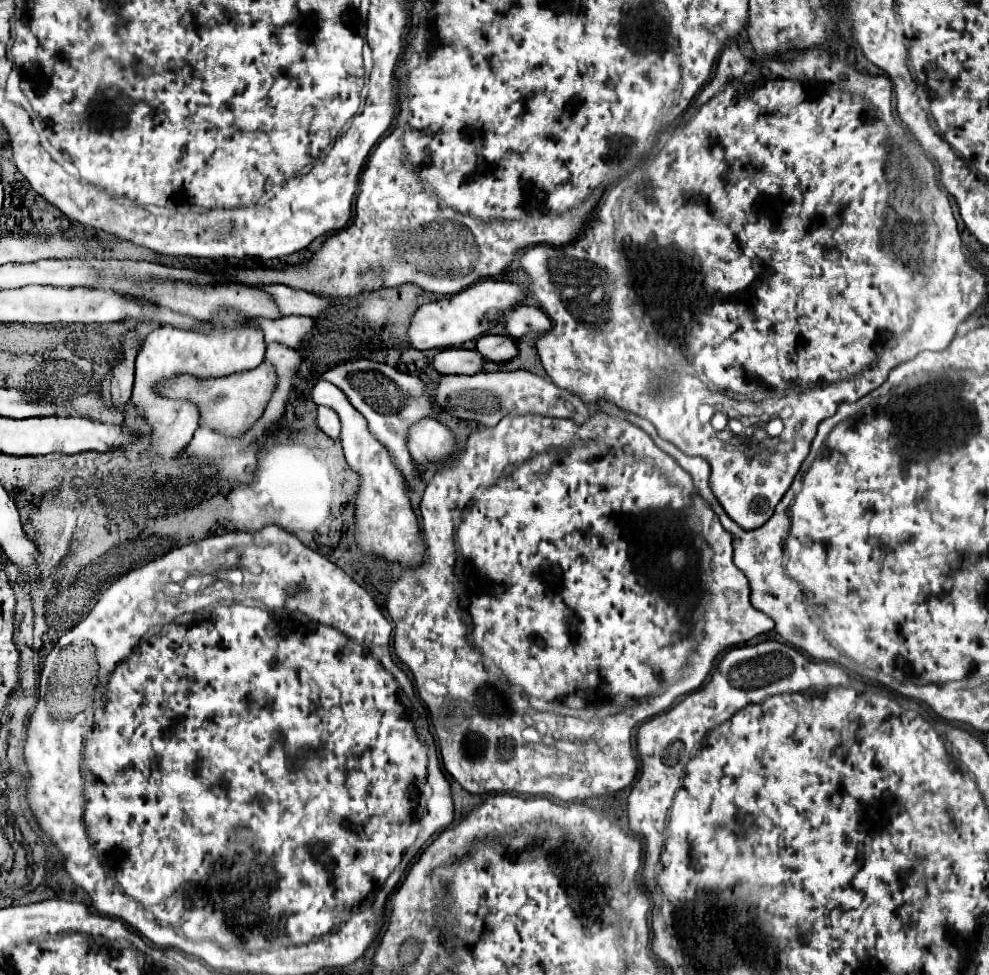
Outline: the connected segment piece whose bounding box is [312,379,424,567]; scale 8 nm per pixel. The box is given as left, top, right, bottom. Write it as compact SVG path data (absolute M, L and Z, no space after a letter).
M320 379L312 389L312 399L316 405L332 407L338 413L342 421L340 441L344 447L346 461L350 469L356 471L360 477L360 493L354 505L354 521L356 521L354 539L358 549L364 555L376 555L380 559L402 563L408 567L420 565L424 557L424 543L422 543L418 519L406 495L406 481L398 463L390 457L388 449L368 431L368 423L362 417L362 413L358 413L350 405L348 397L336 385Z

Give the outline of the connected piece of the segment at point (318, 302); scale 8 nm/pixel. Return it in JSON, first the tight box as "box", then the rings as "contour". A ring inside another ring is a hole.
{"box":[264,285,332,317],"contour":[[[268,285],[268,287],[264,287],[264,291],[274,295],[274,301],[278,303],[282,315],[318,317],[320,313],[326,313],[332,307],[330,299],[318,297],[308,291],[296,291],[292,287],[284,287],[284,285]]]}

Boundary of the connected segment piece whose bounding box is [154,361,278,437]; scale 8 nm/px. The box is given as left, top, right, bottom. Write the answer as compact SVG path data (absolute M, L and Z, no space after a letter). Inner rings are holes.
M264 361L260 367L244 371L244 373L232 373L226 377L210 377L210 379L198 379L192 375L174 375L160 385L156 385L156 393L166 399L186 399L194 403L200 411L200 427L216 429L218 433L226 437L240 437L246 433L258 417L264 413L266 403L270 401L274 389L276 389L276 369L268 361Z

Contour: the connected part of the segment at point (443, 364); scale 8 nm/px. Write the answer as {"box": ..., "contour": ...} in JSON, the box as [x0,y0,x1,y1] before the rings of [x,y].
{"box":[434,349,486,375],"contour":[[[444,349],[434,357],[434,369],[442,375],[474,375],[480,373],[486,365],[486,357],[482,357],[476,349]]]}

